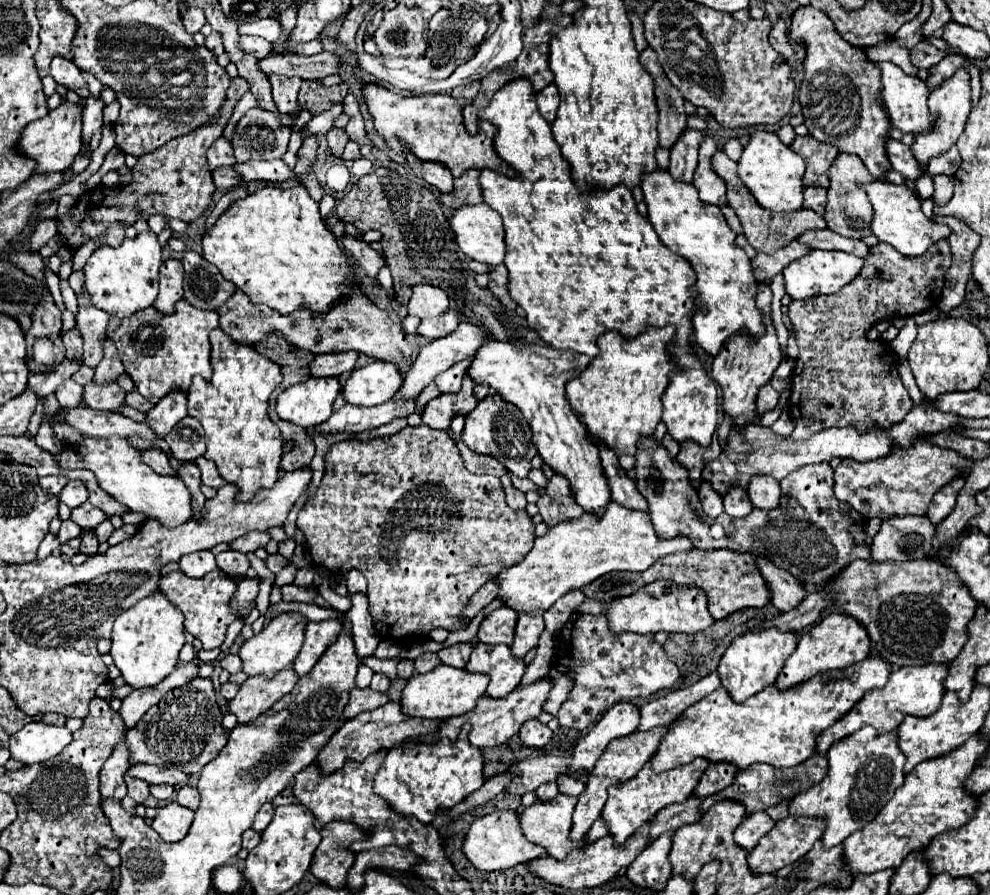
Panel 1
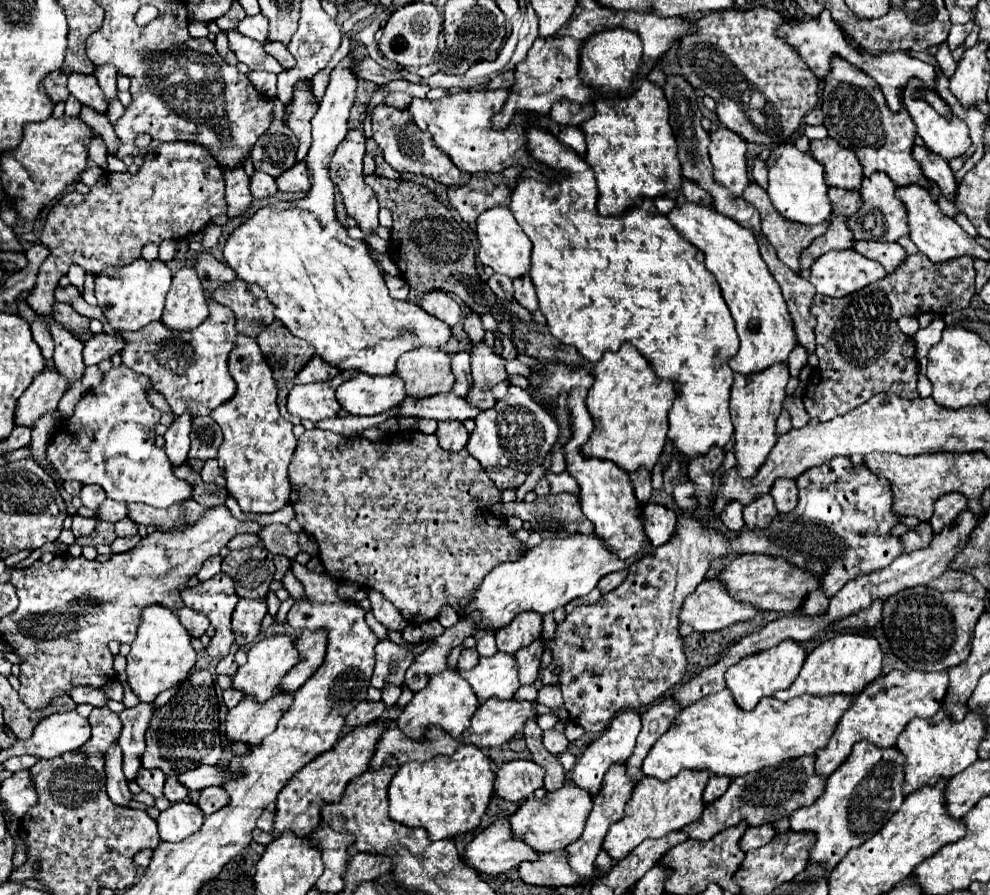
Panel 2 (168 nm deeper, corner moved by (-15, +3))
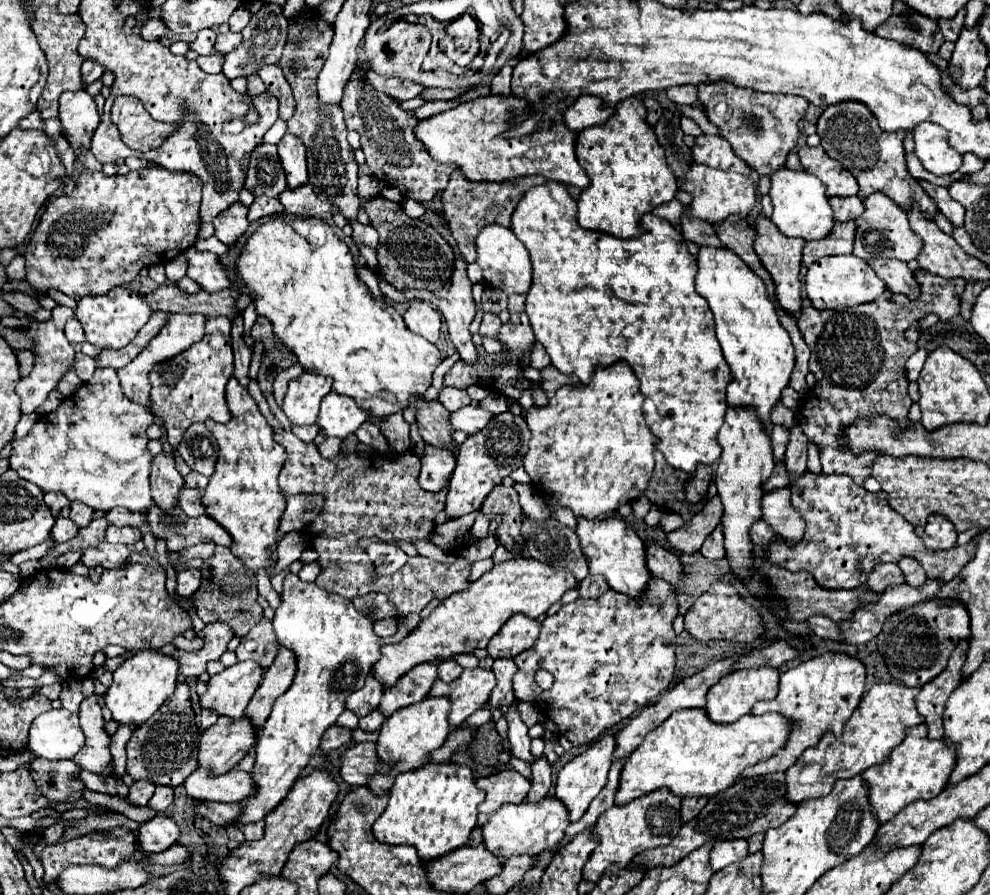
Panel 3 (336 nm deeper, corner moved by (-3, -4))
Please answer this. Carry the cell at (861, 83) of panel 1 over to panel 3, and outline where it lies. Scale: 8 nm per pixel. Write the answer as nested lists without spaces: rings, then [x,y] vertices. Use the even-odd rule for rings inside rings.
[[[848,101],[848,103],[836,103],[832,107],[826,107],[822,111],[816,127],[818,127],[816,133],[822,139],[820,145],[824,147],[824,151],[832,159],[840,161],[856,177],[856,181],[860,185],[860,189],[858,189],[860,199],[868,197],[872,191],[882,191],[886,197],[896,201],[902,209],[908,209],[914,199],[926,217],[932,217],[936,213],[936,205],[938,205],[938,209],[946,215],[946,219],[952,225],[964,223],[964,207],[948,195],[946,187],[932,185],[924,179],[918,179],[918,183],[920,183],[918,185],[916,179],[908,173],[906,161],[904,161],[904,147],[902,147],[902,139],[904,139],[906,131],[892,131],[892,133],[882,131],[876,123],[876,117],[872,115],[872,111],[868,111],[868,107],[864,107],[864,103]]]

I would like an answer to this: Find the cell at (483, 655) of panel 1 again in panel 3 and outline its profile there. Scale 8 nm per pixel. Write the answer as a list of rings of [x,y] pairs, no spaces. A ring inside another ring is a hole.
[[[474,667],[464,669],[458,679],[452,683],[444,683],[440,679],[434,681],[428,695],[446,695],[452,699],[452,711],[450,711],[450,727],[462,725],[474,711],[488,705],[488,695],[496,687],[496,677],[490,669]]]

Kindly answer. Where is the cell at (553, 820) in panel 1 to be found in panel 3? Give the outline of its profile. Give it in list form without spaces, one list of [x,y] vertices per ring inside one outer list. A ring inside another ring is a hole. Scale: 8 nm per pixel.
[[[548,797],[538,803],[522,801],[518,805],[502,805],[488,819],[488,823],[482,825],[482,837],[486,849],[500,859],[514,855],[540,855],[540,851],[546,851],[546,847],[556,847],[556,843],[560,843],[568,825],[568,809],[564,809],[564,803],[560,803],[556,797]]]

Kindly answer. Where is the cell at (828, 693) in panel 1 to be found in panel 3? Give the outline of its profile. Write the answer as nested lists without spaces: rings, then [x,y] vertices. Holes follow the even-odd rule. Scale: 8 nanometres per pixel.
[[[700,707],[676,711],[668,721],[650,731],[642,745],[630,753],[622,769],[616,805],[624,805],[660,787],[668,787],[674,795],[680,797],[716,795],[718,791],[724,791],[724,787],[732,785],[744,769],[776,755],[776,751],[788,743],[788,731],[792,731],[792,723],[788,723],[784,715],[776,713],[748,713],[728,725],[714,723],[706,709]]]

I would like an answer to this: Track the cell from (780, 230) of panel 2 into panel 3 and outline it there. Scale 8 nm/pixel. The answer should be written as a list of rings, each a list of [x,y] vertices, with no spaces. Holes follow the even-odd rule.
[[[756,215],[756,239],[754,239],[754,251],[758,253],[762,265],[768,269],[768,273],[772,275],[774,283],[776,283],[776,297],[780,301],[780,305],[792,313],[794,317],[800,317],[800,309],[802,309],[802,297],[800,297],[800,259],[802,259],[802,247],[804,247],[804,239],[790,239],[786,235],[780,235],[780,231],[776,231],[776,225],[764,215]]]

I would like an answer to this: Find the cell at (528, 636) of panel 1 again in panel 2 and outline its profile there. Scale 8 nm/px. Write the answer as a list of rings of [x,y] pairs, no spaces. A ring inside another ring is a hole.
[[[542,640],[532,642],[532,646],[522,648],[520,652],[514,654],[520,670],[518,670],[518,678],[520,684],[534,684],[538,678],[538,668],[540,668],[540,658],[542,658]]]

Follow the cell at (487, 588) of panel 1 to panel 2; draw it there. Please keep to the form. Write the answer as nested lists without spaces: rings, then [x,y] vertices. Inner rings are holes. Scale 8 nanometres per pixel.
[[[458,620],[456,626],[444,630],[438,638],[430,640],[430,646],[416,658],[412,668],[408,668],[404,684],[412,692],[420,692],[422,688],[426,688],[426,684],[430,682],[432,676],[436,676],[448,668],[450,650],[456,648],[458,644],[462,644],[472,634],[474,634],[474,628],[472,628],[470,620]]]

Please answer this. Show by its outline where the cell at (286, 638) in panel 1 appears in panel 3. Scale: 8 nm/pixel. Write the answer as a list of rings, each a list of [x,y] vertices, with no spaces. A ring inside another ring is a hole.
[[[244,661],[212,675],[208,681],[208,691],[200,697],[200,705],[204,709],[216,709],[220,715],[240,719],[264,673],[266,669],[258,663]]]

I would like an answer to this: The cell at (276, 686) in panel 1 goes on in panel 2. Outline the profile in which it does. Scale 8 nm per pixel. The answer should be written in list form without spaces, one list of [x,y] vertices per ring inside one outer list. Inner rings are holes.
[[[284,692],[262,704],[252,700],[252,696],[244,696],[226,716],[226,740],[230,744],[244,742],[246,746],[260,746],[262,738],[272,734],[290,702],[292,696]]]

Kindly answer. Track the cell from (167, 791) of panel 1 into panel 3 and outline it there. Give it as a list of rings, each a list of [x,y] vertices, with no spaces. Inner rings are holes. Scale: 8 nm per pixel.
[[[160,785],[160,787],[156,787],[156,791],[154,791],[154,797],[150,799],[150,807],[152,809],[156,809],[158,813],[162,813],[162,811],[166,811],[168,809],[168,805],[172,803],[172,787],[164,787],[164,785]]]

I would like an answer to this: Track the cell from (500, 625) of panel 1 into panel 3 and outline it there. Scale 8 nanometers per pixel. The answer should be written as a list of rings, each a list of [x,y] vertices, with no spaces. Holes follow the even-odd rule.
[[[512,615],[508,623],[500,629],[500,635],[488,643],[488,655],[492,659],[514,659],[524,649],[532,647],[538,639],[540,623],[536,619],[528,619],[526,615]]]

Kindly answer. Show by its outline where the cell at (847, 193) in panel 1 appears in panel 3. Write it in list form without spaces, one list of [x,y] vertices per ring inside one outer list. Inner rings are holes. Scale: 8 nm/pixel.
[[[868,195],[864,199],[864,215],[854,219],[856,223],[856,239],[854,239],[854,255],[860,259],[874,257],[892,257],[900,261],[916,259],[920,253],[920,237],[910,229],[908,217],[892,199],[884,199],[884,195]]]

